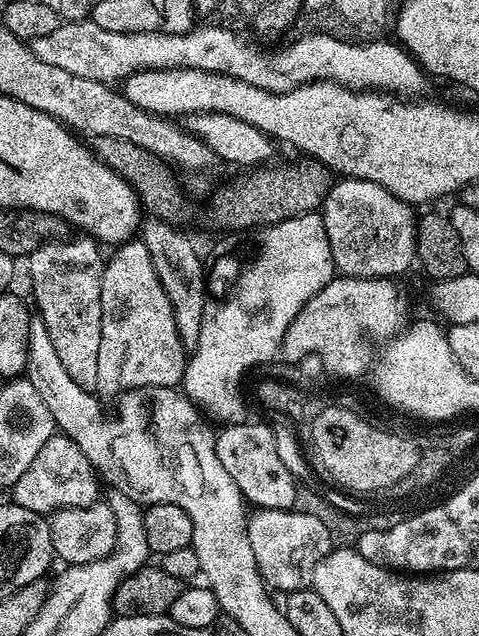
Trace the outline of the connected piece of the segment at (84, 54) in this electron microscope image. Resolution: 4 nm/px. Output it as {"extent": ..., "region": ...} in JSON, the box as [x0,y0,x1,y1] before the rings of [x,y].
{"extent":[32,20,428,96],"region":[[[83,20],[80,22],[63,21],[56,32],[48,36],[40,36],[32,43],[34,54],[44,60],[44,64],[53,64],[56,68],[64,68],[64,72],[72,72],[72,76],[84,76],[84,80],[96,80],[107,84],[118,84],[130,77],[137,70],[168,70],[181,68],[184,70],[207,70],[210,74],[227,74],[236,80],[244,80],[244,84],[252,84],[256,88],[264,88],[273,94],[292,92],[298,86],[309,82],[335,82],[347,86],[349,90],[377,90],[395,96],[422,96],[426,90],[428,75],[419,66],[406,47],[397,41],[375,40],[373,42],[345,42],[333,38],[331,34],[304,34],[295,37],[287,46],[279,50],[261,50],[250,42],[245,42],[234,30],[226,26],[201,26],[185,30],[183,34],[165,34],[164,32],[108,32],[108,28],[100,28],[100,24]]]}

